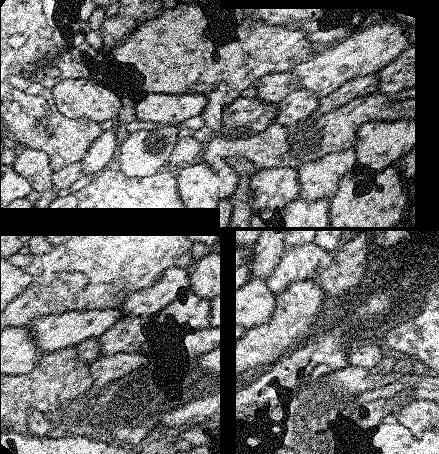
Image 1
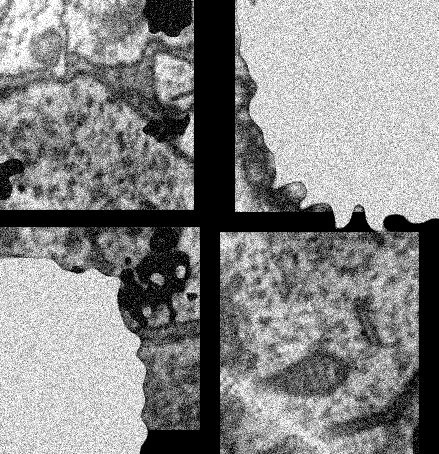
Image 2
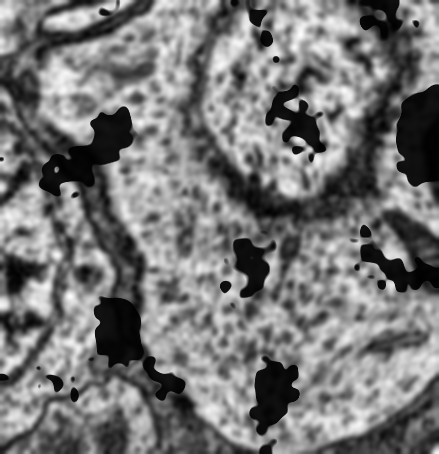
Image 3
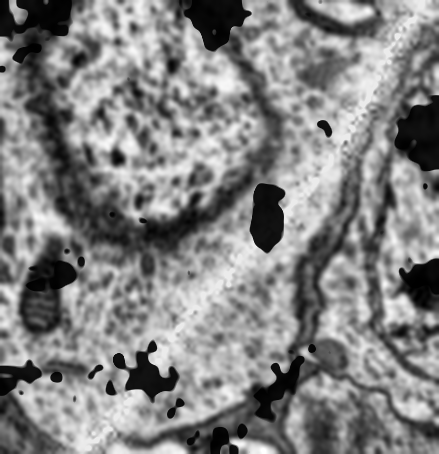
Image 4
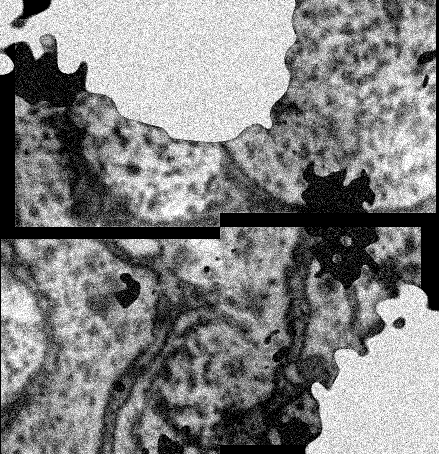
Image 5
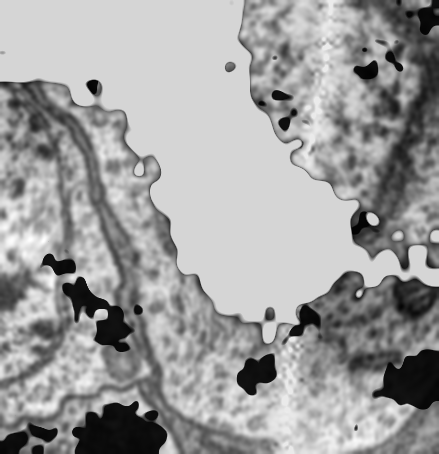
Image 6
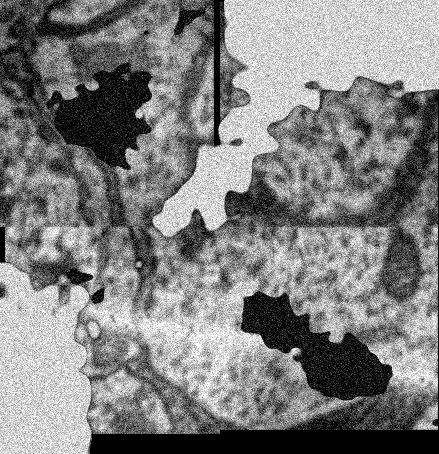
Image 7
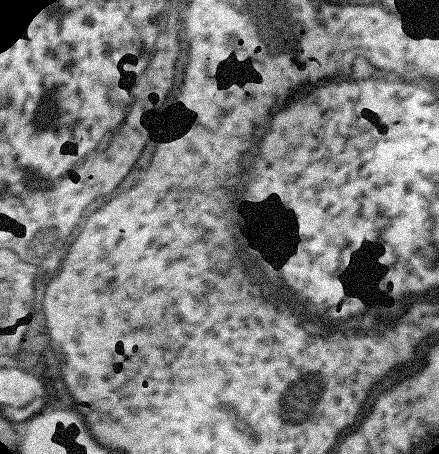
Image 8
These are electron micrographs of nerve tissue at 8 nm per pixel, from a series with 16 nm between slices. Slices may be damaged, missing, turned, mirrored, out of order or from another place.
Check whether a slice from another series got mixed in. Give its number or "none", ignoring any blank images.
1

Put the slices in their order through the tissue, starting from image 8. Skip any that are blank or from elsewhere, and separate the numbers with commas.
8, 6, 7, 2, 4, 5, 3

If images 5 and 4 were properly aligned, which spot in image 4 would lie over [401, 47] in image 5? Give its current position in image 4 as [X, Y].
[153, 302]

